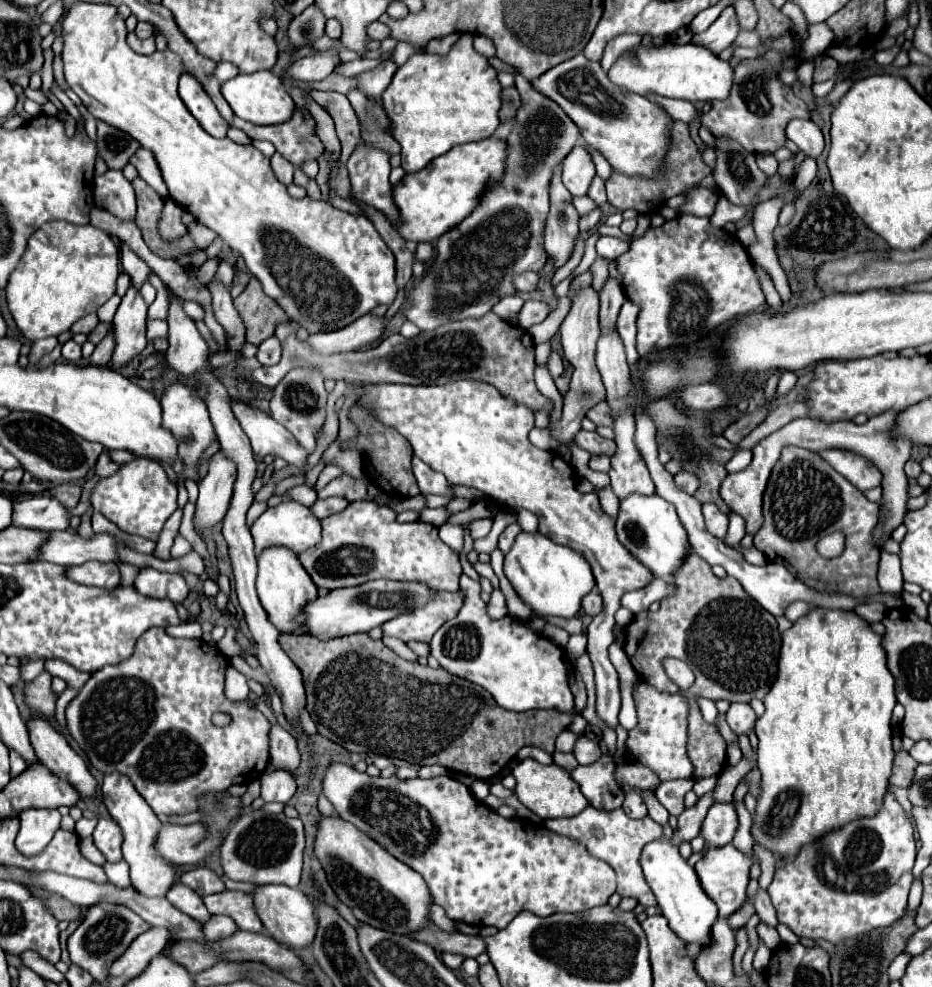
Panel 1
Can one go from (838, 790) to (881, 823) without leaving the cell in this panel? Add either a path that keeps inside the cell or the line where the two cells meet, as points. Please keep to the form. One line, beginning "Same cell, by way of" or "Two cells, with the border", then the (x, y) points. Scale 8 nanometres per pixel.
Two cells, with the border (814, 841), (821, 835), (846, 825), (849, 821), (863, 817), (872, 817), (874, 814), (877, 814), (882, 807), (885, 793), (889, 790)

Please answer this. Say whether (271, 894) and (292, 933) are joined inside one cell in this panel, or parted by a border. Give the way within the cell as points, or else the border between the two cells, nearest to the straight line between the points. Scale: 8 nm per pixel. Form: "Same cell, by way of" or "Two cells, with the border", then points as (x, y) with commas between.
Same cell, by way of (284, 915)

